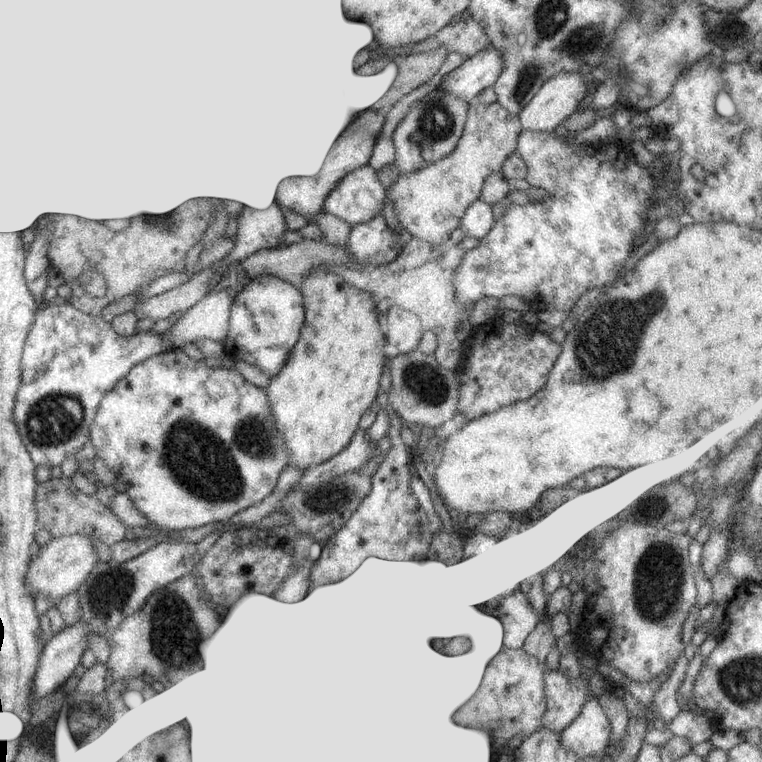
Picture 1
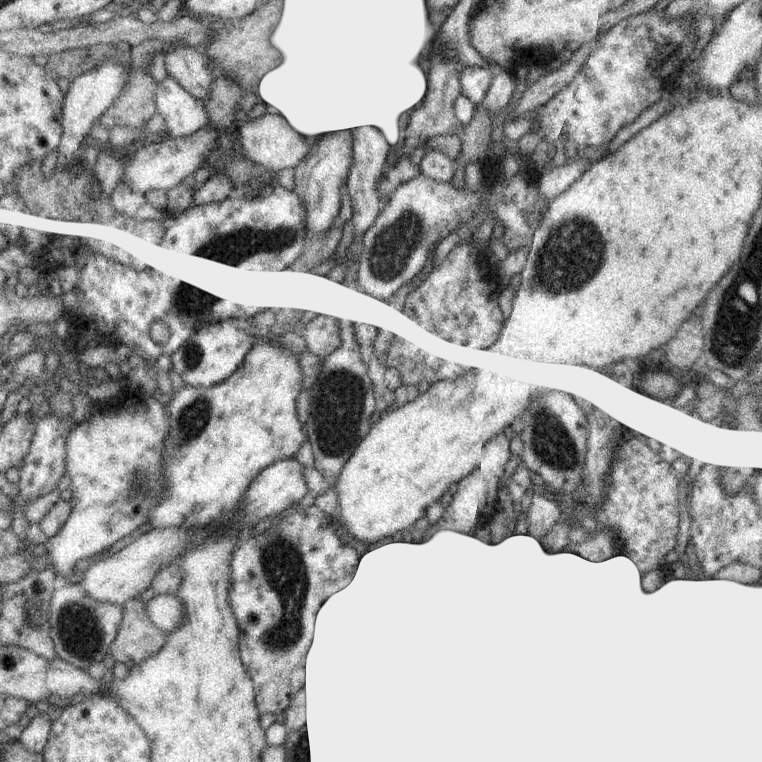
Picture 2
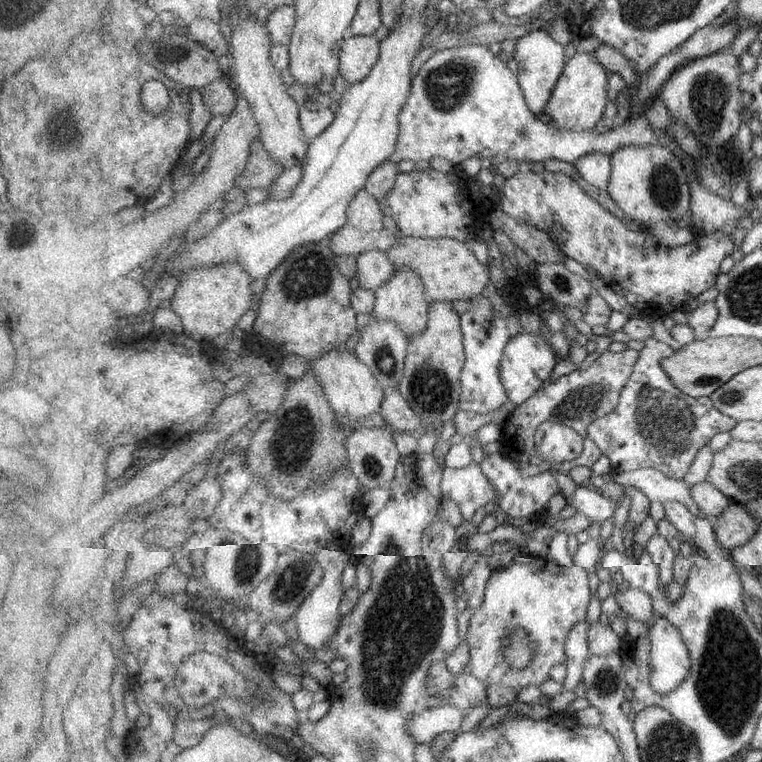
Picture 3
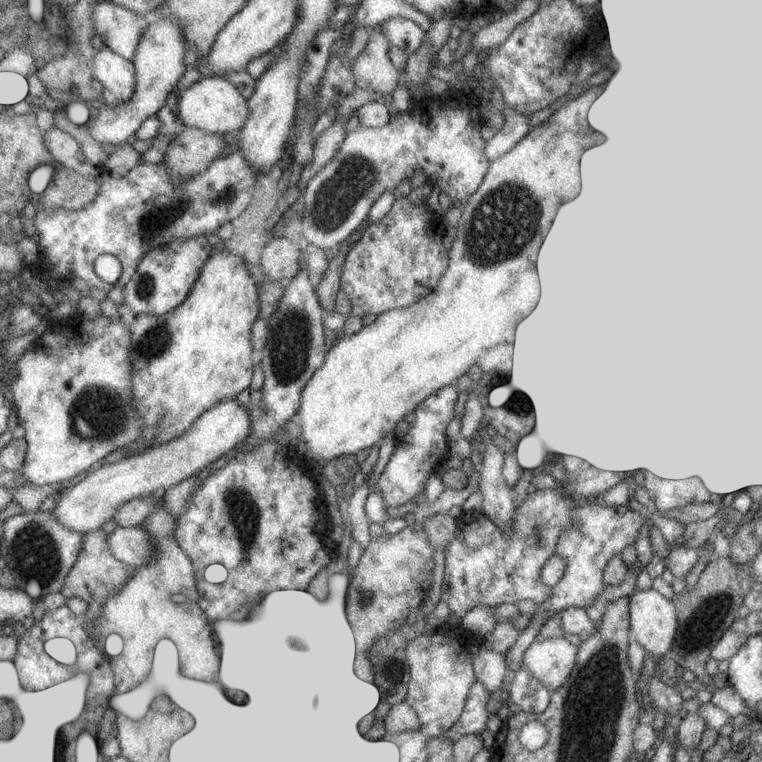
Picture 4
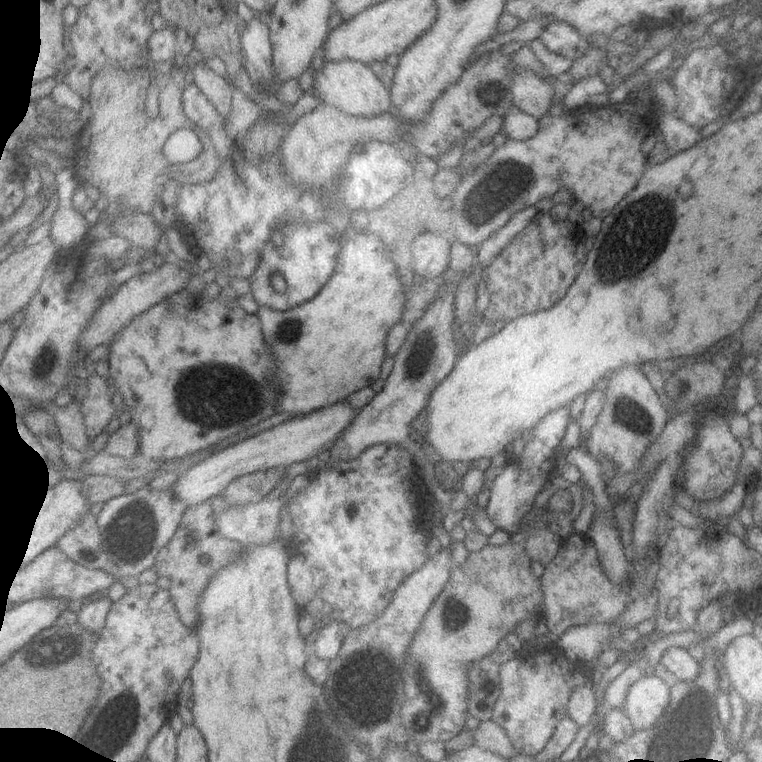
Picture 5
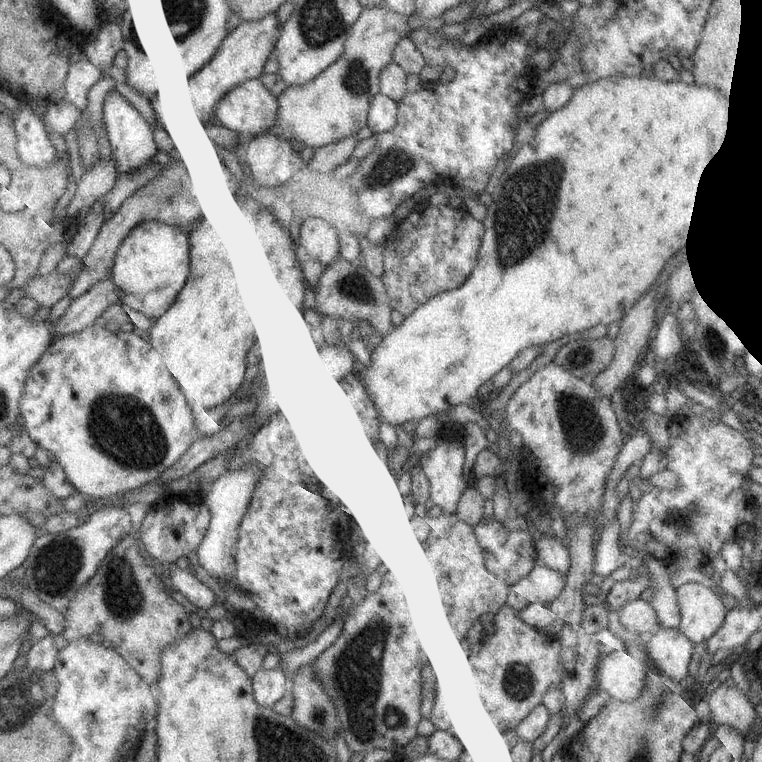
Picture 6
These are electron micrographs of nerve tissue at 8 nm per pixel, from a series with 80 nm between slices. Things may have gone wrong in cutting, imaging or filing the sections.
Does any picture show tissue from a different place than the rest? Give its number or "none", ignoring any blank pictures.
3

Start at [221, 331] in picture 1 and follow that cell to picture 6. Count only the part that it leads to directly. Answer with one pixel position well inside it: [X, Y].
[177, 197]

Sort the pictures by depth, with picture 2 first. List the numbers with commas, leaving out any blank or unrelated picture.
2, 4, 5, 6, 1

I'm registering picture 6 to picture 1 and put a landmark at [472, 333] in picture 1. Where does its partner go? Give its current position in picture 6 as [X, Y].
[397, 231]

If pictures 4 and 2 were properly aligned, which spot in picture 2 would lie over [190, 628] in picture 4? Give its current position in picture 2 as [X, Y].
[234, 695]

